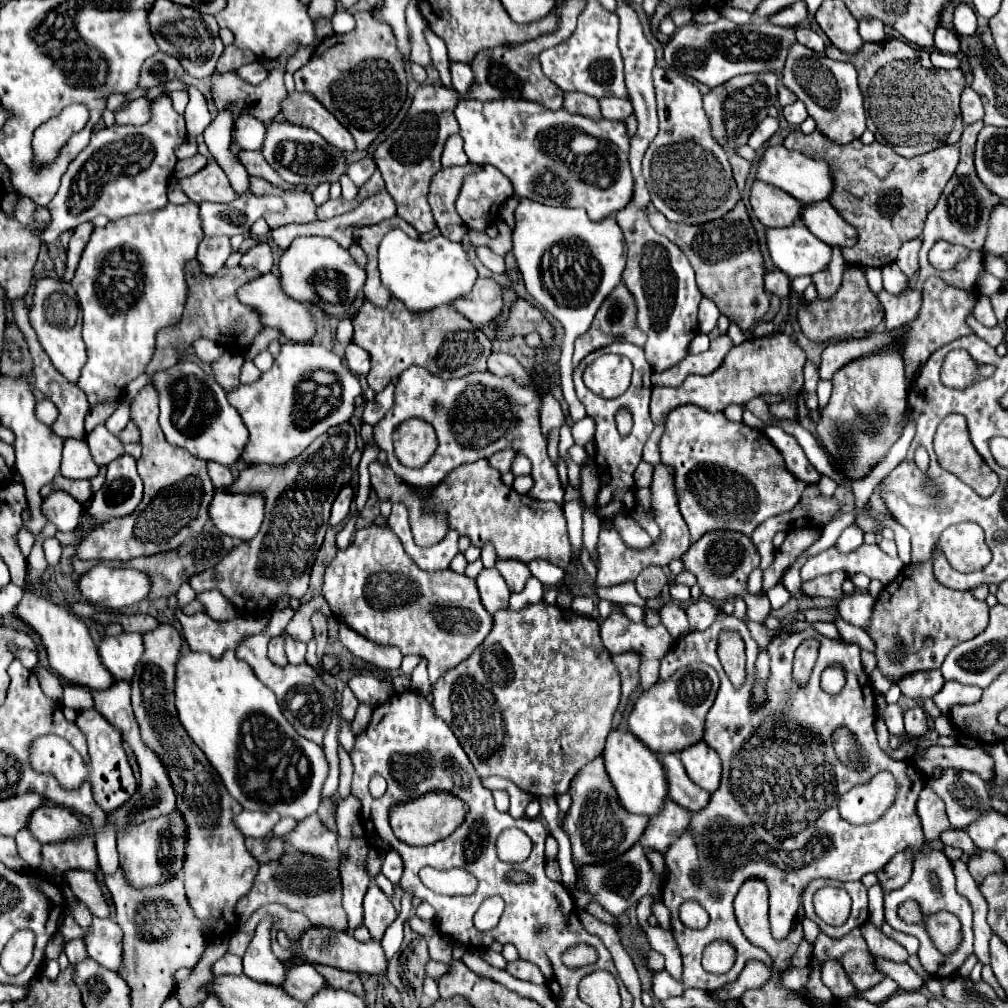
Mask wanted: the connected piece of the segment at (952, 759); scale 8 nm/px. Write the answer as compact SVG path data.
M930 745L922 753L914 753L912 763L922 771L926 777L942 767L954 767L954 769L968 769L978 773L984 781L992 779L994 761L982 747L942 747L942 745Z

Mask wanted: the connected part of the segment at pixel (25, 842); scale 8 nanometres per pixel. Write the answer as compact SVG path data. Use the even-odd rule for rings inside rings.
M24 829L24 831L18 831L16 833L16 837L14 837L14 841L16 841L16 847L18 847L18 851L20 851L20 857L30 865L30 867L36 867L40 861L40 843L36 841L36 839L32 839L32 835L30 835L30 831L28 829Z

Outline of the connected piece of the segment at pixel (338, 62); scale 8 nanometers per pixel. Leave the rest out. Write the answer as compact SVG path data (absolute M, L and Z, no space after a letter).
M358 11L354 19L354 31L322 41L312 59L294 73L294 81L296 91L308 91L324 103L324 107L352 133L358 151L366 151L384 127L392 123L406 101L408 77L392 27L380 23L372 11Z

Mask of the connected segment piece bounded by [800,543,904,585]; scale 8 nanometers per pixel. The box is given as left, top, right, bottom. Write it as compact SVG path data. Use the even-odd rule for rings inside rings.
M864 543L856 551L849 553L840 553L836 547L830 547L814 557L808 557L808 561L800 569L800 575L803 580L811 580L832 573L832 569L846 569L850 577L854 573L864 573L870 579L880 579L884 585L888 585L902 567L904 563L899 557L888 556L877 544Z

